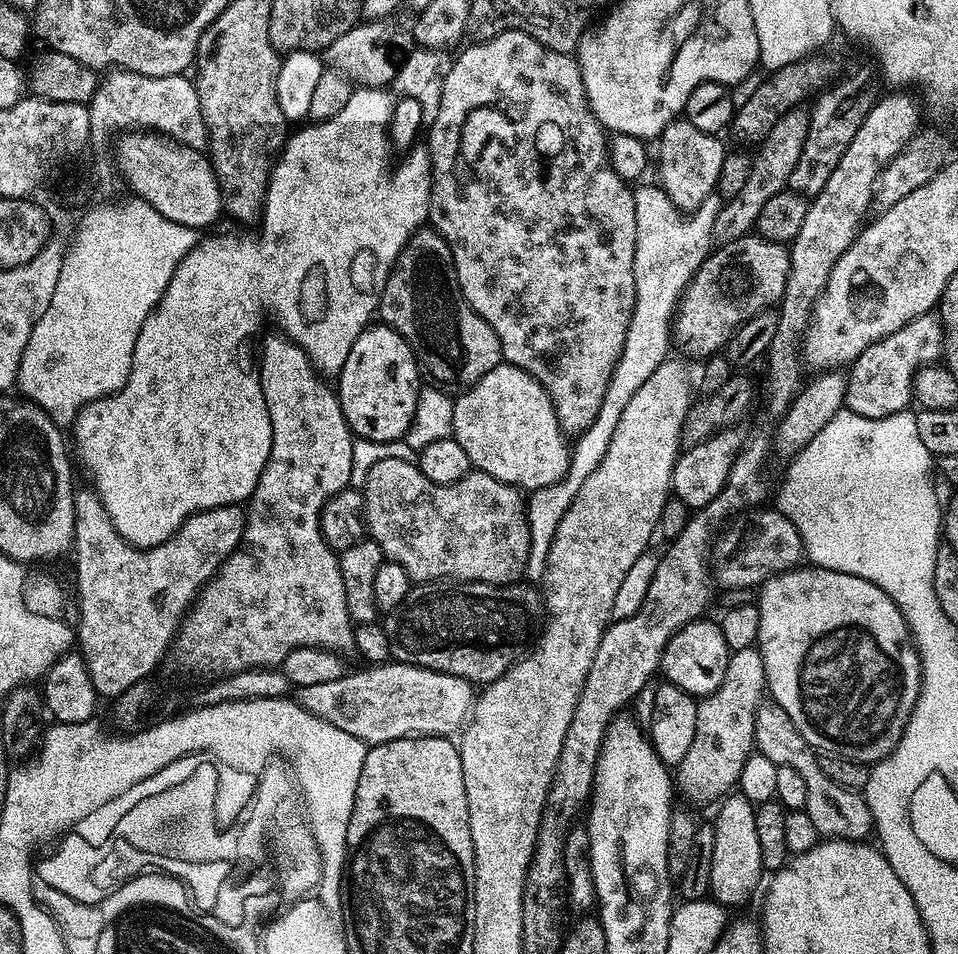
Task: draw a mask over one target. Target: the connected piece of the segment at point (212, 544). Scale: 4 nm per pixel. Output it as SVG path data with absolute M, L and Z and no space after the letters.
M77 491L76 500L76 588L80 591L80 624L78 620L78 652L90 674L97 697L115 698L127 688L147 681L156 663L165 659L168 646L180 627L191 603L201 588L211 580L220 563L240 545L244 533L245 509L227 504L196 512L166 542L153 548L138 549L127 544L110 522L95 491Z

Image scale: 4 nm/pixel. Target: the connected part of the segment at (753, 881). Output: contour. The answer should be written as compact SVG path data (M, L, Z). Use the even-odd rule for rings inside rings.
M732 792L724 797L717 810L718 814L712 820L715 838L711 854L709 893L717 903L725 906L742 904L755 892L760 876L764 874L758 832L755 829L755 803L741 792Z

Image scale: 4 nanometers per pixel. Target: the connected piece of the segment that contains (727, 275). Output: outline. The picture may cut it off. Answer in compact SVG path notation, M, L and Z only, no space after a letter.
M756 234L743 236L728 244L720 244L704 259L700 269L692 276L692 281L684 287L684 294L680 297L679 304L676 305L672 321L672 340L675 347L677 344L685 352L685 354L683 353L685 357L715 356L732 339L736 329L744 321L765 311L769 306L779 305L790 270L789 255L789 249L785 245L762 240Z

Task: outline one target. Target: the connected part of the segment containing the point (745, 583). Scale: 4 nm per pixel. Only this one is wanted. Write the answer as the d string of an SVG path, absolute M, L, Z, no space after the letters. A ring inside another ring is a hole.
M764 506L737 515L727 527L715 537L710 548L711 575L715 583L720 583L724 588L755 589L769 576L777 572L789 572L805 559L802 538L794 522L790 522L790 518L786 518L775 507Z

